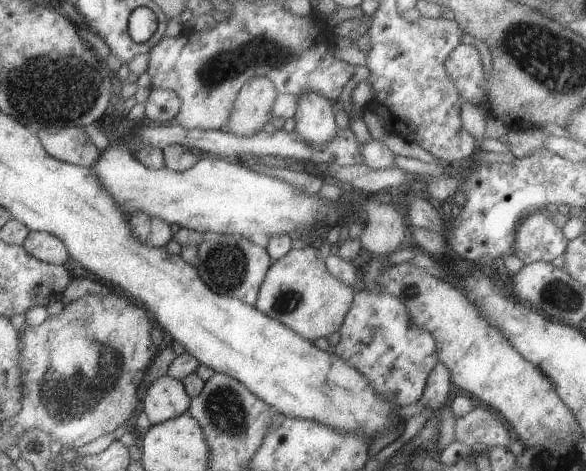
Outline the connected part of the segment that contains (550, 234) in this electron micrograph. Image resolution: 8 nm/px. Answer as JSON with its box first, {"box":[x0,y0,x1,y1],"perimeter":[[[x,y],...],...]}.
{"box":[513,213,567,265],"perimeter":[[[545,213],[527,215],[515,229],[513,254],[523,265],[533,262],[551,262],[562,256],[567,239]]]}

